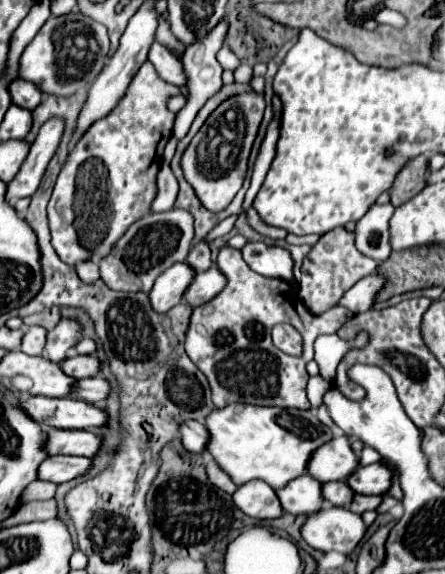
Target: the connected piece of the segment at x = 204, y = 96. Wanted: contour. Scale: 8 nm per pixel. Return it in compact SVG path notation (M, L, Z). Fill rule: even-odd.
M222 18L204 38L198 38L196 42L192 42L192 46L186 46L186 52L184 52L184 70L188 74L188 104L176 114L176 122L174 122L174 138L184 138L196 112L204 106L204 102L216 94L220 88L222 88L222 66L218 64L216 60L216 52L224 46L224 40L226 40L226 34L228 34L228 20Z

